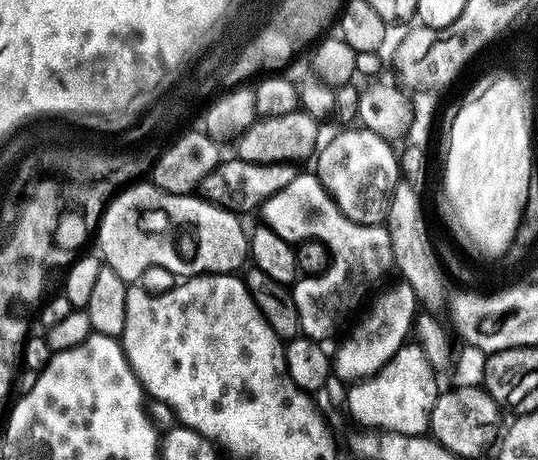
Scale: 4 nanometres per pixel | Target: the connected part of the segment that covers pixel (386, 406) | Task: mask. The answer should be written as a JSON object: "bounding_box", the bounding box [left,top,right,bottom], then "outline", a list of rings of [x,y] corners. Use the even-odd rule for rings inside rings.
{"bounding_box":[346,344,438,436],"outline":[[[403,344],[398,354],[394,354],[394,358],[382,366],[382,370],[367,380],[355,381],[347,389],[346,411],[360,423],[357,425],[368,430],[423,436],[432,423],[432,411],[438,395],[436,379],[438,373],[427,360],[420,344]]]}

